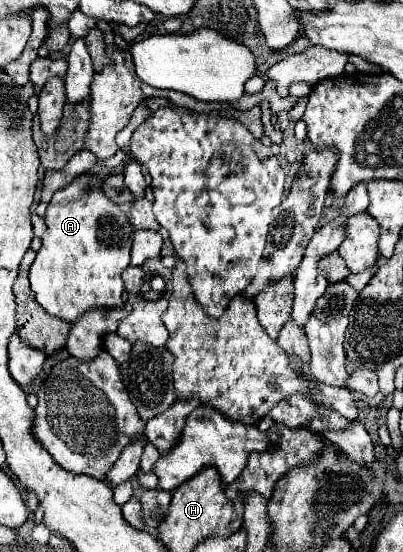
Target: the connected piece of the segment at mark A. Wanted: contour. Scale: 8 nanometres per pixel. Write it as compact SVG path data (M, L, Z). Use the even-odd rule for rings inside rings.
M86 173L76 177L70 185L56 191L52 201L48 203L46 211L46 233L42 235L42 247L30 267L30 289L34 291L36 301L58 319L64 319L68 323L74 323L90 309L110 309L110 307L122 307L122 271L130 265L130 243L132 243L132 227L124 211L112 203L104 191L98 179L92 181L92 187L88 191L88 177Z

